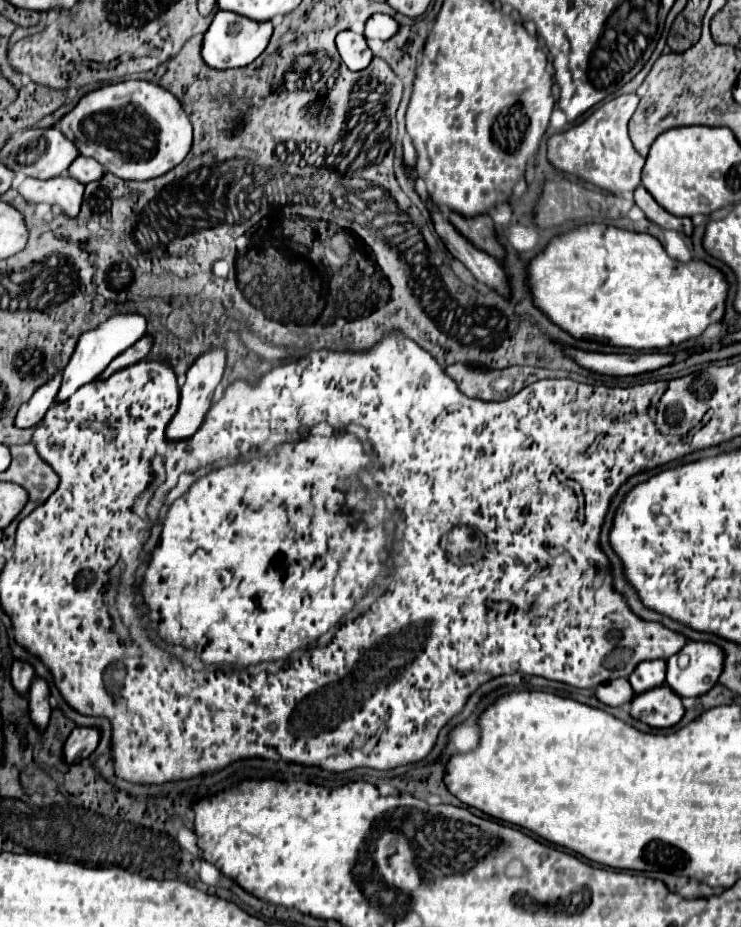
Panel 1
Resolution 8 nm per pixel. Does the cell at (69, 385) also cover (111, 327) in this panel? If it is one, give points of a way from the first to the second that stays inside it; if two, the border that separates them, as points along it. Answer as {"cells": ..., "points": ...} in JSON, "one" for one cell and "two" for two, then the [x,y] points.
{"cells":"one","points":[[89,365]]}

